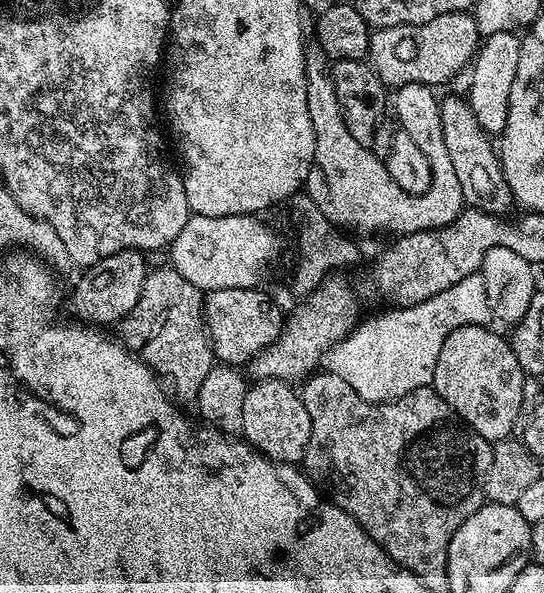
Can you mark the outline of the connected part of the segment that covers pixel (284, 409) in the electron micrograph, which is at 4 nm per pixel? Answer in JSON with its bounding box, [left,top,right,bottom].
[241,379,312,464]

